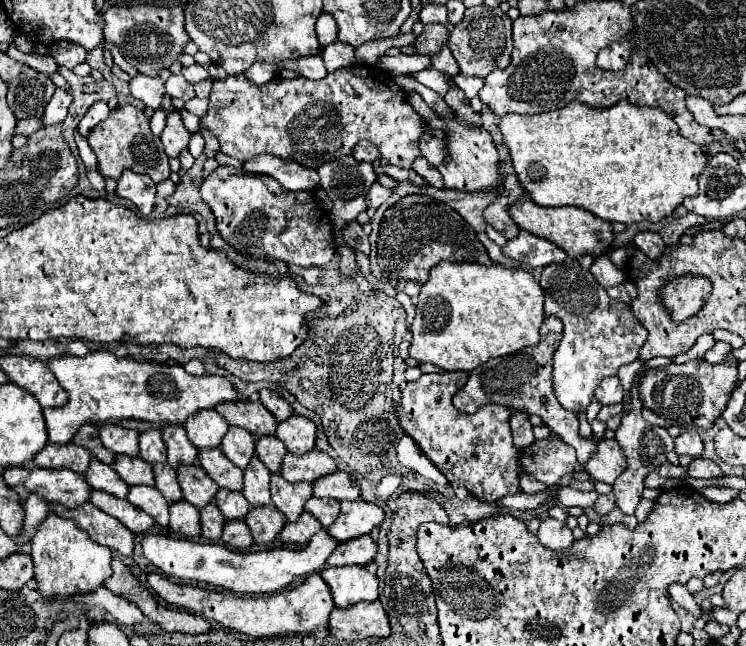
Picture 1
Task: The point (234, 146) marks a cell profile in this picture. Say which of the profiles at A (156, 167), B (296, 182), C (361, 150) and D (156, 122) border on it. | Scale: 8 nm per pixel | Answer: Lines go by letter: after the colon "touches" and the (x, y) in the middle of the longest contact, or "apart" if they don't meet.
A: apart
B: touches (282, 158)
C: touches (369, 141)
D: apart

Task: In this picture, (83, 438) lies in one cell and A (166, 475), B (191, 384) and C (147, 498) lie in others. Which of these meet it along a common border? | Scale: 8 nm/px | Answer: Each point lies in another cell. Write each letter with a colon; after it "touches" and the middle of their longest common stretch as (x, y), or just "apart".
A: apart
B: touches (80, 427)
C: apart

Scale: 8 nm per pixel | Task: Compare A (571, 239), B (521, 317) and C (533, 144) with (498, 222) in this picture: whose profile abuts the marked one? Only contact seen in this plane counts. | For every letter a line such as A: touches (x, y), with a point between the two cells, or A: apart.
A: touches (513, 219)
B: apart
C: apart

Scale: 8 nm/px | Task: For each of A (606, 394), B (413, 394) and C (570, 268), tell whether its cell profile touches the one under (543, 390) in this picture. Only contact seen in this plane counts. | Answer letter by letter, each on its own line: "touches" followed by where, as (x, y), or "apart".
A: apart
B: touches (479, 408)
C: touches (552, 367)

